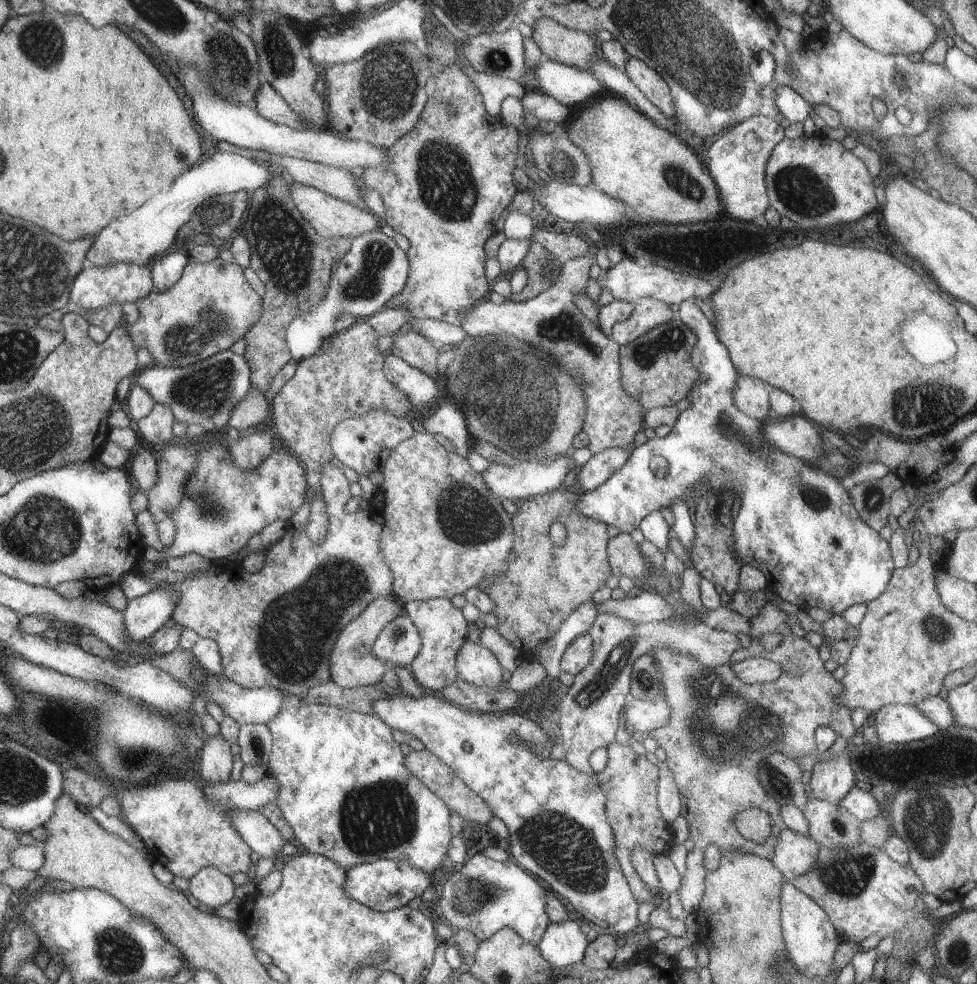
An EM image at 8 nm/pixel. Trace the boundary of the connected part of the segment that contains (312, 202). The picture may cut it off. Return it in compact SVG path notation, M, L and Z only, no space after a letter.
M295 182L290 186L290 193L293 194L293 202L301 212L301 216L309 222L310 226L322 236L322 238L351 238L362 236L366 232L374 232L381 227L382 223L377 220L376 214L361 206L349 204L348 202L337 200L336 197L329 196L328 193L313 189Z

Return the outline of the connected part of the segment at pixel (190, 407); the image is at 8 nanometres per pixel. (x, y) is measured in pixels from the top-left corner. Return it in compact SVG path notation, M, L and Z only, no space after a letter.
M227 349L184 368L150 365L138 373L136 382L152 394L155 402L168 406L177 422L202 426L206 437L218 438L212 430L222 430L228 424L234 408L250 391L250 370L244 356Z

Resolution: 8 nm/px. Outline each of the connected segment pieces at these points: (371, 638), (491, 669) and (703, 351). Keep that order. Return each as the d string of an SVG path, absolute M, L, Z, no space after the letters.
M381 597L374 600L365 611L354 618L350 624L342 628L333 652L330 652L330 678L344 689L374 685L382 680L382 676L389 671L389 666L380 658L376 658L373 652L376 636L381 635L386 624L389 624L400 614L405 613L404 605L397 598Z
M465 641L465 644L456 654L456 670L464 681L478 687L506 688L507 682L503 678L503 669L496 656L474 642Z
M684 300L679 304L677 320L686 324L697 337L691 358L700 376L688 394L690 406L680 412L668 436L649 439L642 446L634 448L626 464L602 486L590 492L582 490L582 494L578 494L578 512L607 526L614 526L622 533L632 533L650 512L669 508L674 500L685 501L692 497L696 484L708 484L716 492L730 488L742 499L742 506L733 520L735 540L732 550L743 565L753 566L764 573L768 590L776 592L778 598L801 610L820 608L832 612L832 615L841 615L850 606L867 604L881 596L887 590L895 570L888 542L858 515L841 480L810 466L808 461L782 454L782 450L778 452L778 448L766 442L762 423L736 408L732 392L739 373L730 361L726 348L718 340L714 326L693 300Z

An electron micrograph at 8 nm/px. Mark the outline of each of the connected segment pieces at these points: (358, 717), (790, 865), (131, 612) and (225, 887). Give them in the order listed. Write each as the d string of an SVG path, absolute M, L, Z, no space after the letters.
M308 704L287 706L282 708L280 716L274 716L272 722L266 725L273 737L271 748L271 756L269 762L269 774L274 776L280 784L280 794L276 805L279 805L282 816L286 818L288 824L294 829L293 842L301 849L326 856L331 860L340 864L346 871L350 871L353 866L363 863L376 862L376 860L398 860L398 862L408 862L414 868L418 866L418 870L432 874L442 862L436 862L434 858L438 856L438 860L442 860L442 856L446 856L446 848L449 848L449 808L445 802L433 793L418 777L409 771L408 765L405 763L406 758L400 750L400 744L396 744L396 740L392 738L392 730L390 726L386 726L385 722L375 714L356 713L341 710L331 705Z
M784 828L776 840L771 862L785 879L793 882L813 870L818 846L809 836Z
M160 588L128 601L122 616L130 642L144 643L163 628L164 622L170 620L170 616L174 613L176 600L178 600L178 594L174 594L174 590Z
M208 866L190 878L188 891L190 896L194 896L200 902L203 909L213 912L235 898L236 887L229 875L220 872L218 868Z

